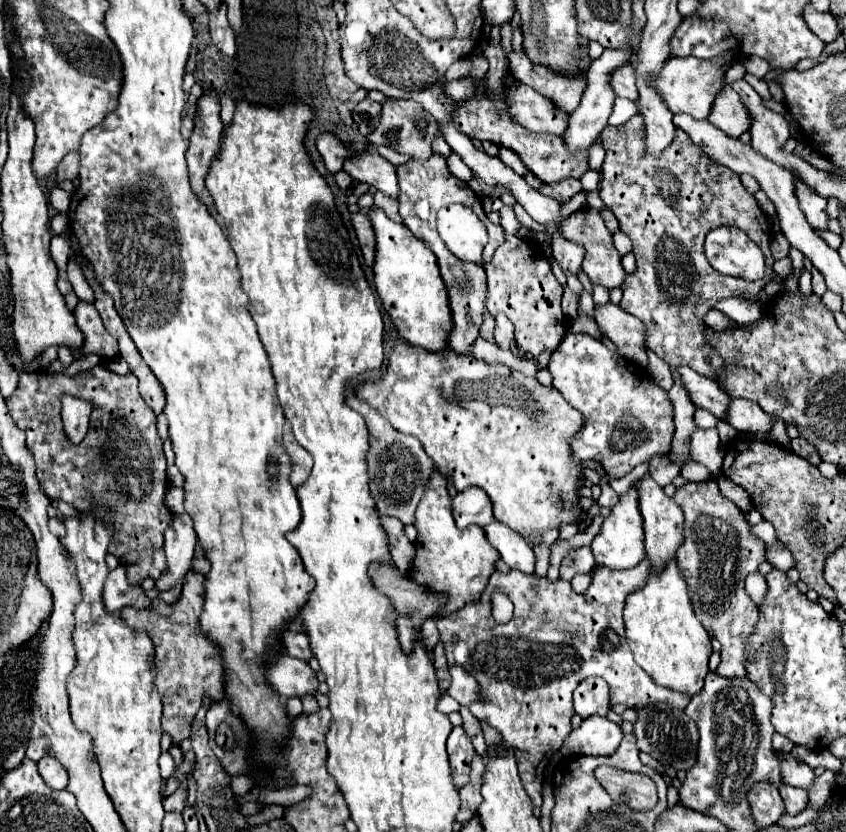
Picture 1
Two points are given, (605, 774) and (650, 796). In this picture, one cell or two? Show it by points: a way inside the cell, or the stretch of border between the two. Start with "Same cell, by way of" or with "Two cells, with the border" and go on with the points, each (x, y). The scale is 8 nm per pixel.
Same cell, by way of (650, 795)

